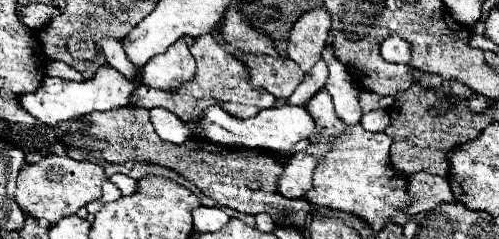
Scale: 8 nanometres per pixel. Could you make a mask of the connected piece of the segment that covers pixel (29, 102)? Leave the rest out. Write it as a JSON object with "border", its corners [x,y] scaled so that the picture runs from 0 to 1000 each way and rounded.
{"border":[[[206,272],[186,331],[166,339],[166,347],[130,339],[118,322],[90,322],[70,389],[38,397],[38,431],[78,515],[86,515],[94,531],[110,531],[122,506],[178,481],[186,464],[218,464],[218,456],[251,448],[251,439],[259,439],[259,397],[271,381],[271,364],[275,364],[275,347],[255,339],[238,297],[230,297],[218,272]]]}

